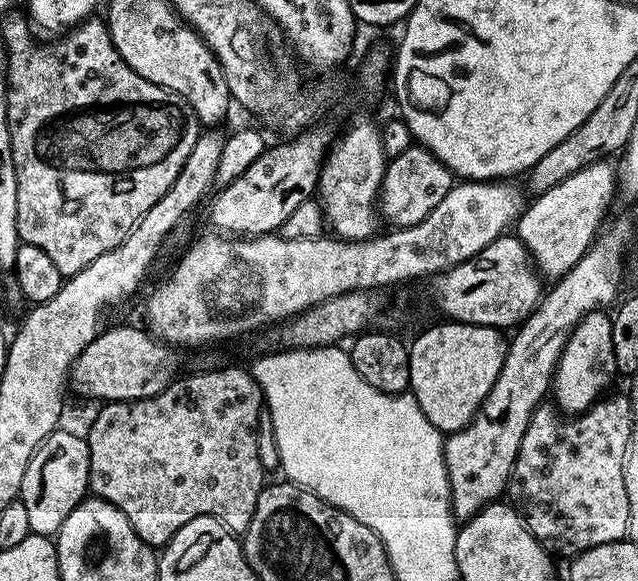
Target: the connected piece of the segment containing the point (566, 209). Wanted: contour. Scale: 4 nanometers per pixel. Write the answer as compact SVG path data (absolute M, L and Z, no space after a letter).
M596 159L568 178L561 179L555 186L536 196L531 201L532 205L530 202L519 217L519 241L527 248L535 268L544 278L565 276L604 228L603 216L611 200L617 197L617 169L607 161L610 160Z

